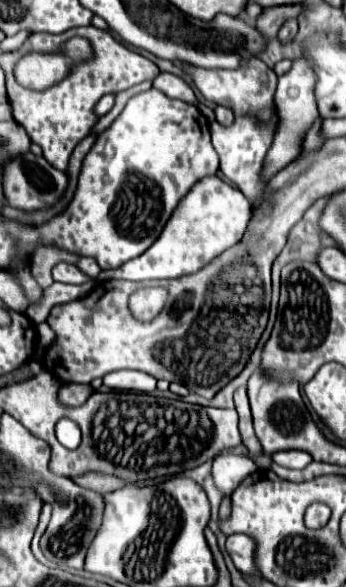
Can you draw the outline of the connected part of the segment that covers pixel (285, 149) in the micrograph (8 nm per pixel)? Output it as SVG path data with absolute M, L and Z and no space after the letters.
M297 57L293 59L293 67L289 73L279 77L279 87L275 93L275 105L277 105L277 115L279 115L279 123L275 127L275 137L273 137L273 145L267 151L267 157L263 161L263 181L267 183L273 175L277 175L285 165L289 165L295 157L299 157L299 151L303 151L303 139L307 135L307 131L311 129L311 125L317 121L319 113L317 113L317 103L315 103L315 69L309 65L307 57Z

